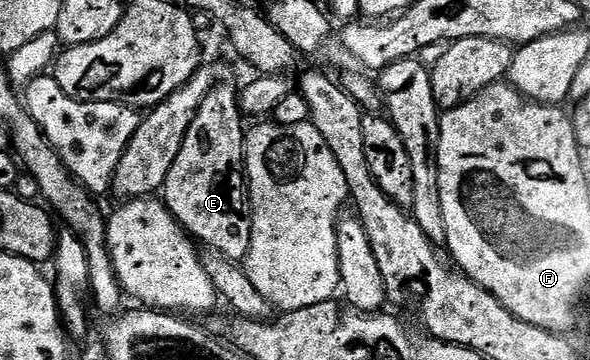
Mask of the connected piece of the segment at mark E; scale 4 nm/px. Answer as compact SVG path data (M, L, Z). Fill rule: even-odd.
M216 82L211 92L201 101L193 121L189 125L189 133L185 133L185 141L181 145L181 153L177 153L177 161L173 161L173 169L169 169L169 177L165 177L161 198L171 210L171 216L178 221L180 227L192 240L204 243L214 254L232 261L246 260L251 248L251 196L245 174L245 116L239 109L240 92L235 91L231 83Z

